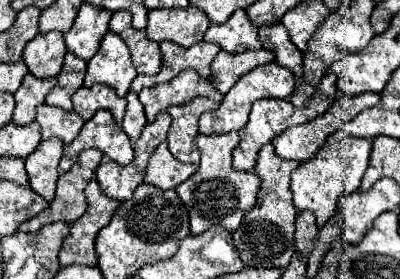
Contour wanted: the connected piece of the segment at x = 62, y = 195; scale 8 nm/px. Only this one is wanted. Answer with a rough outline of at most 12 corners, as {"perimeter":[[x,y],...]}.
{"perimeter":[[84,150],[58,176],[50,208],[20,224],[22,232],[64,220],[76,222],[88,208],[84,188],[102,152]]}

